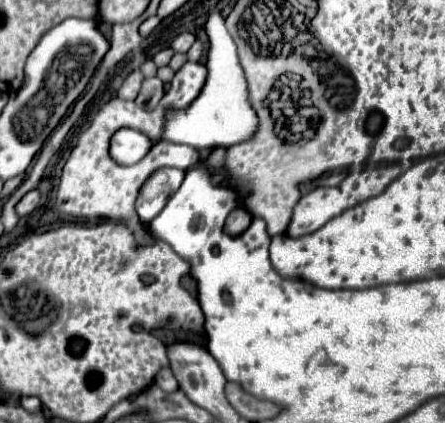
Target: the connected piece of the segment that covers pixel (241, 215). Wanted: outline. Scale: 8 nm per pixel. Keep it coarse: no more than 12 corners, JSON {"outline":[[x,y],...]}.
{"outline":[[237,208],[227,216],[225,232],[239,236],[251,224],[251,214]]}

